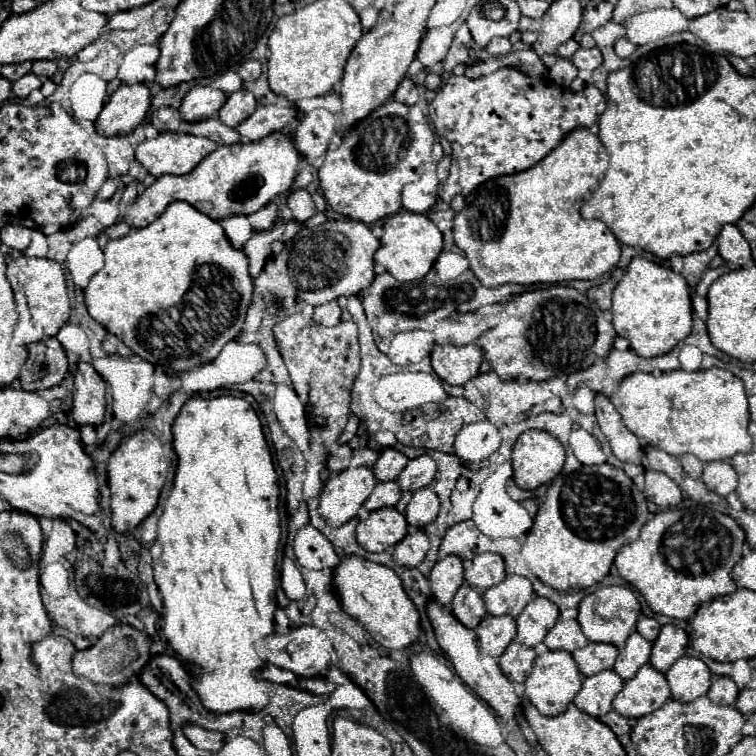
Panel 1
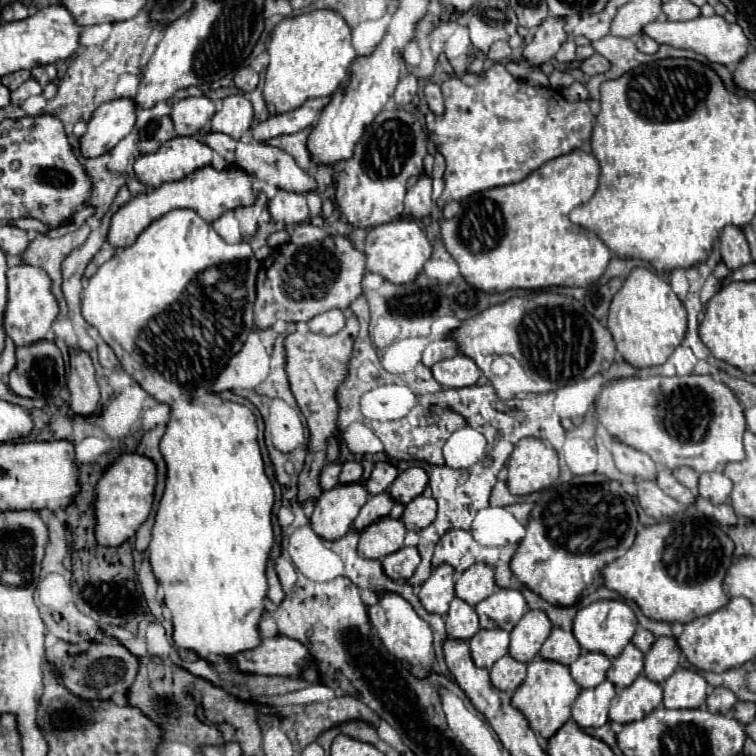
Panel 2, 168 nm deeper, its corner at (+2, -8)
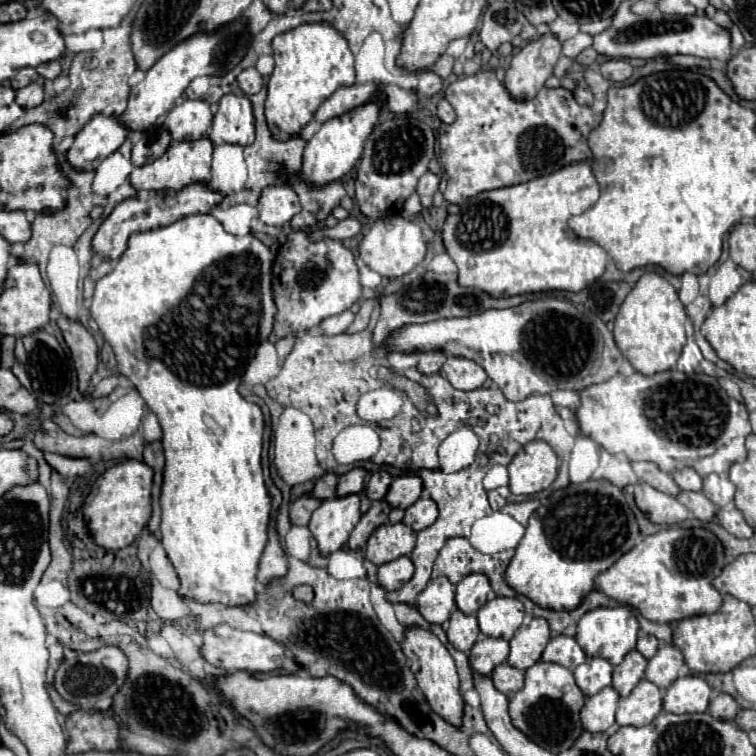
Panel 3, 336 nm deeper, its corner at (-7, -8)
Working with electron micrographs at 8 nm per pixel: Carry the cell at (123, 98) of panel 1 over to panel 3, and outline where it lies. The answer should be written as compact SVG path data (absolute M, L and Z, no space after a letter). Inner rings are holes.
M99 113L77 133L75 143L67 151L67 159L81 171L93 171L125 143L127 135L129 129L119 117Z

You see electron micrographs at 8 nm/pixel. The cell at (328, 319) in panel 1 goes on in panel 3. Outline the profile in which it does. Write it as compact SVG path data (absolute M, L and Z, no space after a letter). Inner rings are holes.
M343 311L339 315L327 317L319 323L319 331L321 335L341 335L345 333L345 329L353 323L353 313L351 311Z

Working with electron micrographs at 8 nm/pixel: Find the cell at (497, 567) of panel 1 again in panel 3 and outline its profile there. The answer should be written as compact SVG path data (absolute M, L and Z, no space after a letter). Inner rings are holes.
M471 573L463 577L457 587L455 587L455 603L457 607L467 613L475 615L477 609L487 603L487 597L491 593L491 583L489 577L483 573Z

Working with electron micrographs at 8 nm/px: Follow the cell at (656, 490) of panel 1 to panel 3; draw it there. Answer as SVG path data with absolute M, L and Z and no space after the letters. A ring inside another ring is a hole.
M647 483L635 485L635 503L649 517L649 521L659 525L675 525L689 517L685 505L681 505L675 497L661 493Z

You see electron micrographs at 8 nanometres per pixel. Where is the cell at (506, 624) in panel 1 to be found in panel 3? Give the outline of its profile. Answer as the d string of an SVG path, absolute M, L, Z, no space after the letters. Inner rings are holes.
M481 637L473 649L471 649L471 657L469 657L469 665L473 671L489 675L499 663L507 661L509 657L509 641L501 639L501 637Z

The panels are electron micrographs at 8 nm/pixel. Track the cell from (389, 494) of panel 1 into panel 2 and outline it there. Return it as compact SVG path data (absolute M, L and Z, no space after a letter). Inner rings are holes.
M378 493L378 495L370 495L366 505L360 509L358 517L354 519L354 529L362 531L364 527L368 527L370 523L386 517L390 513L394 505L394 499L388 493Z

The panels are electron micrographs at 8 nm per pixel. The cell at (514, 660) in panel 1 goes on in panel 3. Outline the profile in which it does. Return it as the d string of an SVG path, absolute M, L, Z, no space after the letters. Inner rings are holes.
M501 663L497 665L497 669L493 669L491 679L501 693L513 697L525 685L525 671L511 667L509 663Z

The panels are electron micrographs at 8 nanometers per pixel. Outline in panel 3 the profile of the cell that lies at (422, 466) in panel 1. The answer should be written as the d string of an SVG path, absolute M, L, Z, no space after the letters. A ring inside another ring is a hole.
M403 475L393 481L389 487L389 493L385 495L385 501L389 501L391 507L401 507L407 509L413 505L423 491L423 481L417 475Z

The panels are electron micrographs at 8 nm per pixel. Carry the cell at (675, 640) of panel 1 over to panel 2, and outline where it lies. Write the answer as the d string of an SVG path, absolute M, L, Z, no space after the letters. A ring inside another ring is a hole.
M660 637L654 641L652 649L644 655L644 673L650 681L666 681L680 663L680 649L674 637Z

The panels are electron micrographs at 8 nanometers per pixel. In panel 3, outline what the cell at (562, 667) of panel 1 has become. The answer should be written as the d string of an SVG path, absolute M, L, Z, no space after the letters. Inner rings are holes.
M539 661L525 671L525 687L517 691L515 697L509 701L509 715L513 719L513 725L521 729L529 739L537 741L543 749L549 749L551 753L559 753L569 749L583 731L579 721L579 711L583 703L585 695L577 687L575 677L569 669L557 663Z

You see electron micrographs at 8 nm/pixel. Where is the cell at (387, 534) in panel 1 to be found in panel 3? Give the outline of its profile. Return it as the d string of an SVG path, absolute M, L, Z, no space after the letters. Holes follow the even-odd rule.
M385 523L373 531L367 541L365 557L375 563L383 565L401 555L409 555L415 549L415 533L405 523Z

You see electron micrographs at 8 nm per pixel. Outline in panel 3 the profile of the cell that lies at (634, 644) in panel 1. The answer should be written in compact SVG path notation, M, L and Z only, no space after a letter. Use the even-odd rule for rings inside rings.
M629 651L621 665L613 669L613 687L621 693L621 697L627 697L633 687L643 679L647 667L647 659L637 651Z

